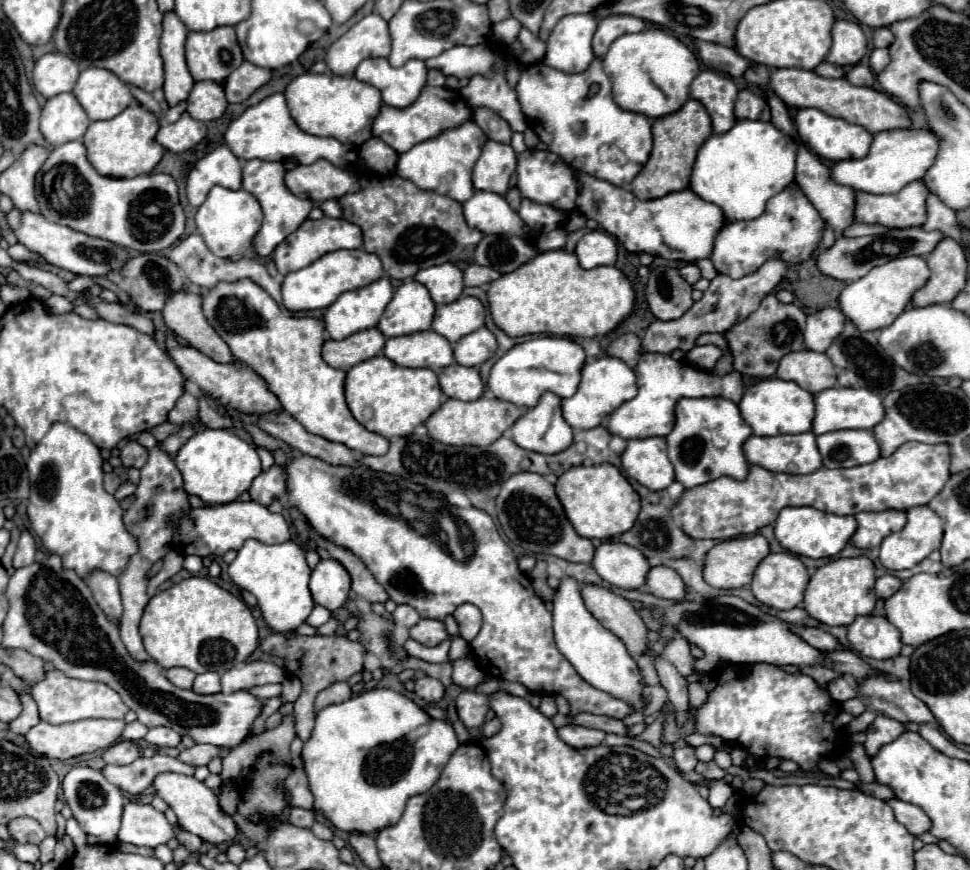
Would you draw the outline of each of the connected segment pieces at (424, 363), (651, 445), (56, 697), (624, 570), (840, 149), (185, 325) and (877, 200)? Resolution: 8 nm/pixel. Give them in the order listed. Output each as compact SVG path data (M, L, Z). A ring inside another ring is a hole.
M434 330L388 338L384 344L384 356L398 366L430 368L434 372L454 362L452 344Z
M664 438L628 440L620 458L626 474L650 490L664 490L674 482L674 468L666 456Z
M50 670L42 682L34 684L32 698L38 704L40 720L50 724L76 722L84 718L124 718L128 712L128 706L124 706L120 694L116 694L108 684L68 678L60 670Z
M622 542L600 544L592 566L602 580L622 590L640 590L650 570L644 554L632 546L624 546Z
M800 108L796 118L794 118L794 122L796 122L796 128L798 128L798 134L800 134L802 142L814 154L818 154L824 160L838 162L838 160L850 160L850 158L864 158L868 154L872 134L862 126L848 124L842 118L832 118L832 116L820 112L816 108Z
M190 292L172 294L162 310L162 316L166 326L186 344L194 346L198 352L206 354L214 362L234 364L234 356L230 348L206 322L202 314L200 296Z
M914 180L906 184L896 194L866 194L856 192L856 206L854 206L854 222L860 224L880 224L886 228L914 228L922 226L926 222L926 198L928 198L928 186L924 180Z

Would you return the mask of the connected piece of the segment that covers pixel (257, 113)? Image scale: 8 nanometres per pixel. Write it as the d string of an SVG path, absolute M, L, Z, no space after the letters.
M272 94L272 96L264 98L256 106L250 106L234 122L230 122L230 126L224 134L224 142L232 150L232 154L236 154L242 160L296 158L300 164L312 164L312 162L324 158L336 166L346 168L346 166L352 166L354 160L358 158L358 154L352 148L344 146L336 138L320 138L320 136L312 136L312 134L302 132L288 112L284 94Z

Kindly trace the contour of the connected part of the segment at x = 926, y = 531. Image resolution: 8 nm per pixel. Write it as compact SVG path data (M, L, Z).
M914 506L910 510L906 510L908 522L900 532L892 532L890 536L886 536L880 544L880 564L888 570L904 570L904 568L914 568L918 562L922 562L932 550L940 548L942 542L942 518L932 512L928 506Z

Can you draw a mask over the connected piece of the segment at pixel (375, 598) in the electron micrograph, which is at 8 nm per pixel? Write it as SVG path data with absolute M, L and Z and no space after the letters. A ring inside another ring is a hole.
M314 534L314 540L316 540L318 546L326 548L326 550L330 552L330 556L332 556L334 560L338 560L338 562L348 570L348 574L350 574L350 578L352 578L352 590L356 592L356 596L368 600L370 604L376 604L376 602L384 604L384 602L388 600L386 590L374 580L374 576L366 570L366 566L364 566L350 550L338 548L338 546L334 546L332 542L328 542L328 540L324 540L324 538L320 538L320 536L316 536L316 534Z

